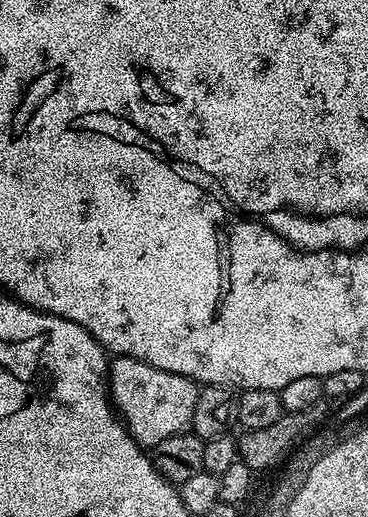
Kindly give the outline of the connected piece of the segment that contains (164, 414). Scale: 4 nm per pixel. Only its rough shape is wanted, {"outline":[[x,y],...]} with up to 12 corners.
{"outline":[[110,361],[113,409],[141,447],[192,427],[199,386]]}

